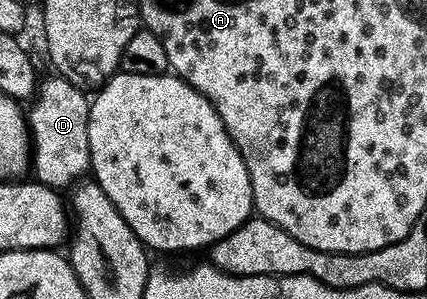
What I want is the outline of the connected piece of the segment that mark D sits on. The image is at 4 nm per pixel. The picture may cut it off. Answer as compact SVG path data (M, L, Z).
M51 74L51 77L40 81L32 105L34 106L29 110L28 125L32 133L32 163L36 181L58 190L68 189L80 181L90 169L88 142L90 99L81 88L68 79Z

